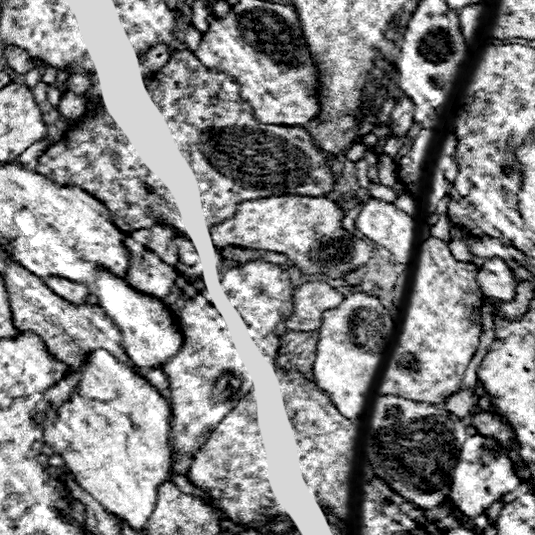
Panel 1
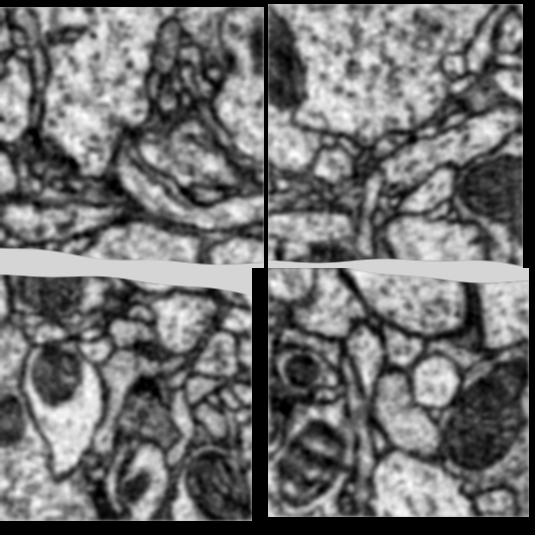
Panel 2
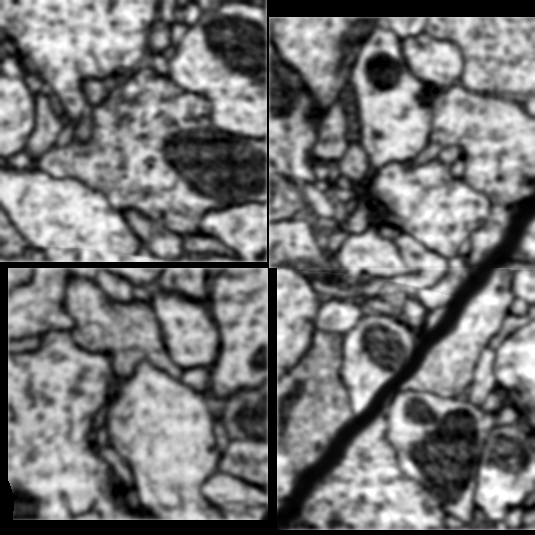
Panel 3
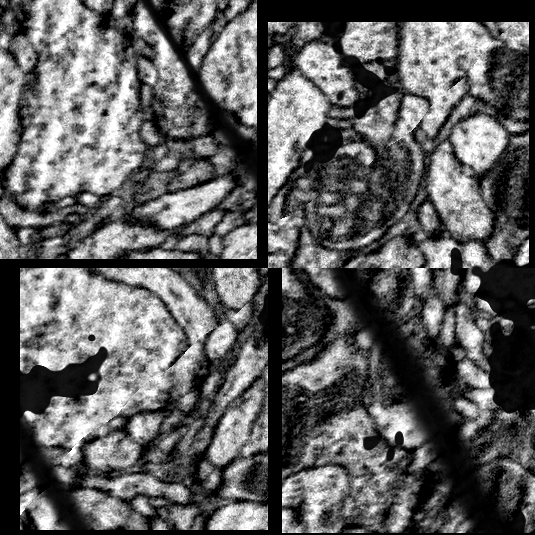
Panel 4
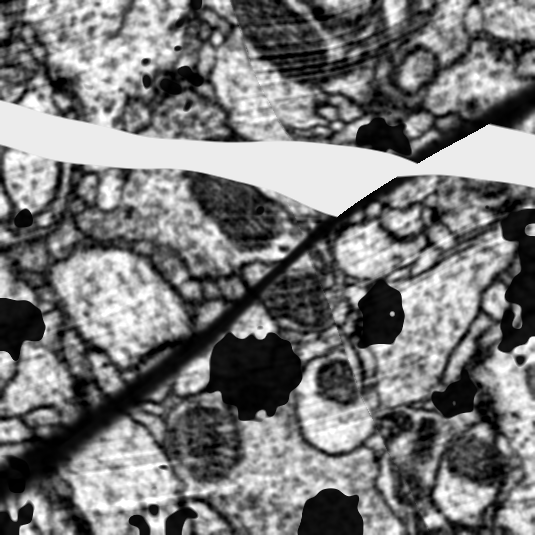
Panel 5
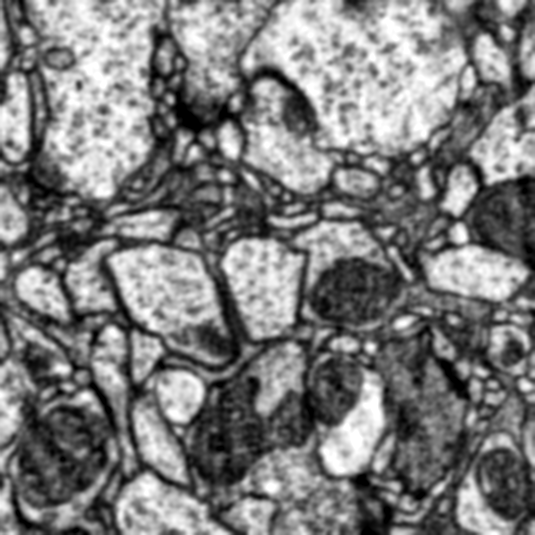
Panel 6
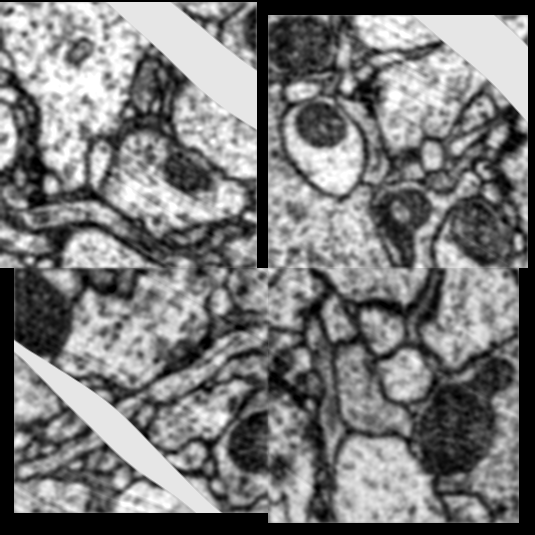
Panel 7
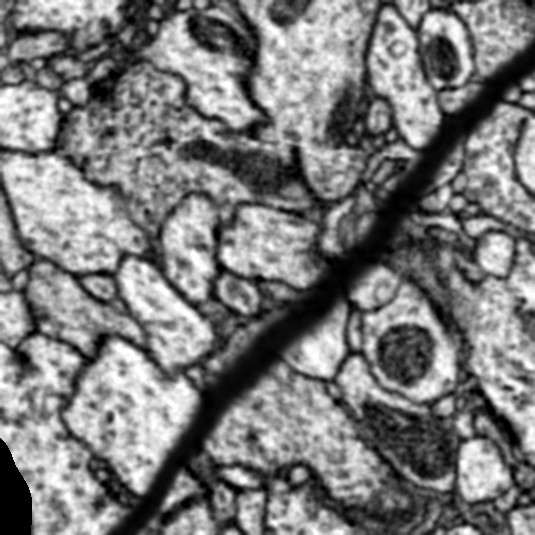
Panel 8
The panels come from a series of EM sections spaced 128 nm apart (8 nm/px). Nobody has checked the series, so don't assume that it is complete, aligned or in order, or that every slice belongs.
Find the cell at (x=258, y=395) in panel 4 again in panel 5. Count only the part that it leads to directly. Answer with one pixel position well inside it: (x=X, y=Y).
(x=408, y=222)

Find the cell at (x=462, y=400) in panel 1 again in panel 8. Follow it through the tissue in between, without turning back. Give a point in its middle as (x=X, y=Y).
(x=447, y=406)

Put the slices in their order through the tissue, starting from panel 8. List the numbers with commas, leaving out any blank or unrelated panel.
8, 1, 3, 5, 7, 2, 6, 4

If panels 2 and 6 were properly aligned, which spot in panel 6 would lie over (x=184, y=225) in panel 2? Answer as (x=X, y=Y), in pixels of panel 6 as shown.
(x=187, y=238)

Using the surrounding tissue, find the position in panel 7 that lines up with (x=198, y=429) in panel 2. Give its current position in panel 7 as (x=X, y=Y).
(x=463, y=181)

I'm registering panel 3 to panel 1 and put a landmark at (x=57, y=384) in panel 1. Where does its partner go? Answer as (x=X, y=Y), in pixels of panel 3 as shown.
(x=96, y=370)

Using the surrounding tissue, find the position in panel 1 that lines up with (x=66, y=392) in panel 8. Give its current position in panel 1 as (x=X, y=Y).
(x=31, y=384)

